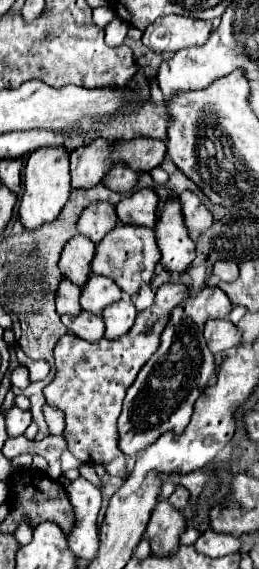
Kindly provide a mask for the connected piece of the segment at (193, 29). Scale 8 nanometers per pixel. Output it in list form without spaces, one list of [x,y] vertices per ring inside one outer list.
[[[163,16],[143,32],[143,44],[149,48],[151,48],[151,32],[157,26],[165,26],[171,34],[169,48],[167,48],[169,52],[177,52],[177,50],[189,48],[189,46],[203,46],[213,28],[213,24],[209,20],[193,20],[193,18],[185,18],[185,16]]]

